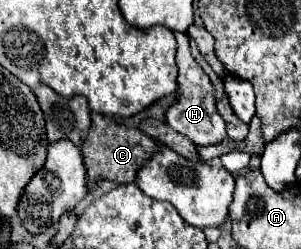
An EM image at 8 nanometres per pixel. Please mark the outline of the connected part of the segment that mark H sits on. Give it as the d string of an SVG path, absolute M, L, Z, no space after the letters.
M174 32L174 34L176 34L176 42L178 42L178 54L176 54L176 62L178 62L178 98L166 110L166 124L172 130L176 130L176 132L184 134L186 138L190 138L198 146L208 146L208 144L222 142L226 138L226 126L224 126L222 116L216 110L214 84L208 78L208 74L200 68L200 64L194 60L194 56L190 54L188 34L182 34L182 32Z

